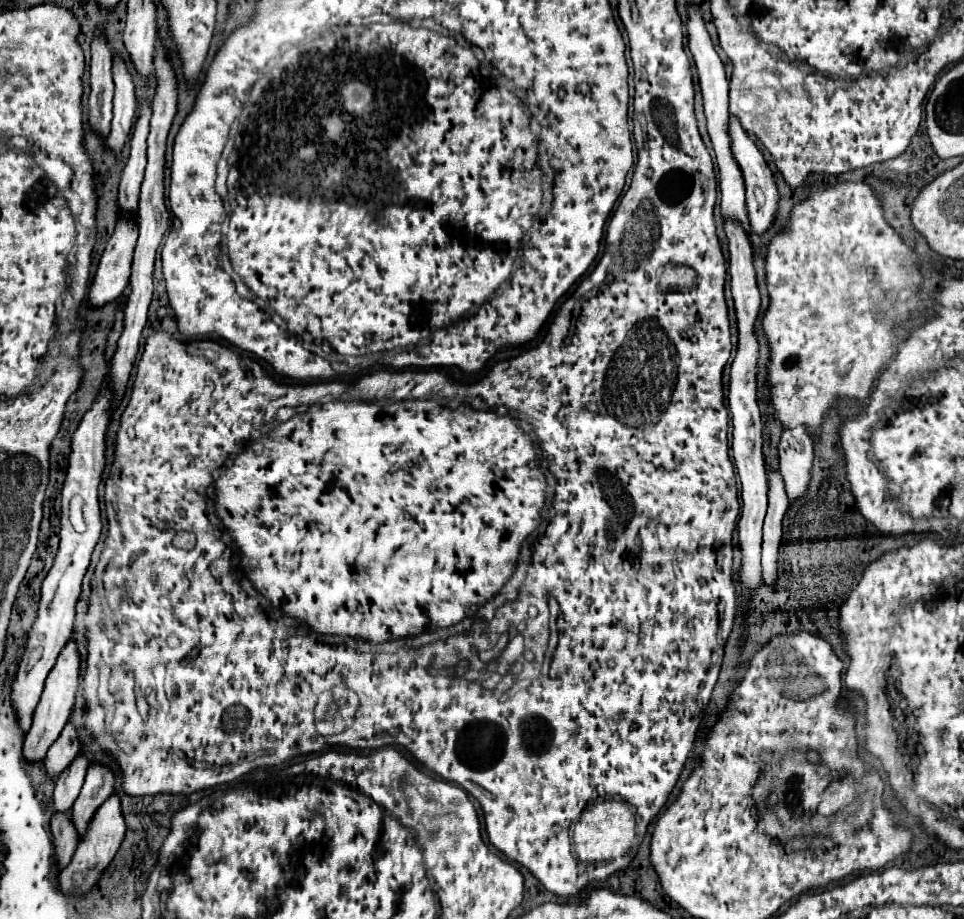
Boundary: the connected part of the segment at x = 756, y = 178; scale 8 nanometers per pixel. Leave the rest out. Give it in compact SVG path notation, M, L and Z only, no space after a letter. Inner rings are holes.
M730 117L730 137L732 137L734 157L736 157L736 161L738 161L740 169L742 169L744 183L746 183L746 205L748 205L748 215L750 215L752 231L756 235L764 235L772 227L772 223L776 219L778 201L780 201L780 195L778 195L778 189L776 189L776 183L774 183L774 177L772 177L772 171L768 169L762 153L756 149L756 145L746 135L746 131L742 129L742 125L738 123L736 117Z

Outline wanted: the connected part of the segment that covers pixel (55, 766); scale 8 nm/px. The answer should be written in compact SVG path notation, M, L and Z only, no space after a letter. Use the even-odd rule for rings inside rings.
M68 723L64 727L64 733L60 739L54 741L54 745L48 749L48 755L44 759L44 767L46 767L46 773L48 777L54 777L58 779L62 769L68 767L76 755L78 755L78 749L80 749L80 743L76 739L76 731L74 731L74 725Z

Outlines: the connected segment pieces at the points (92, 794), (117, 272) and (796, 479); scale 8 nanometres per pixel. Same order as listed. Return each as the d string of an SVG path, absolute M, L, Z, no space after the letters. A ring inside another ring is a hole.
M92 765L86 773L84 787L70 813L70 821L74 823L78 837L86 835L94 813L112 795L112 791L114 791L114 773L108 767Z
M118 219L116 231L110 237L100 263L96 267L96 273L88 287L88 307L100 309L106 303L116 301L122 291L126 289L126 283L130 279L130 265L132 265L132 253L134 243L138 239L138 227L134 223L122 223Z
M804 425L786 429L780 441L780 471L784 475L788 499L794 501L804 495L810 481L810 463L814 457L814 445Z

